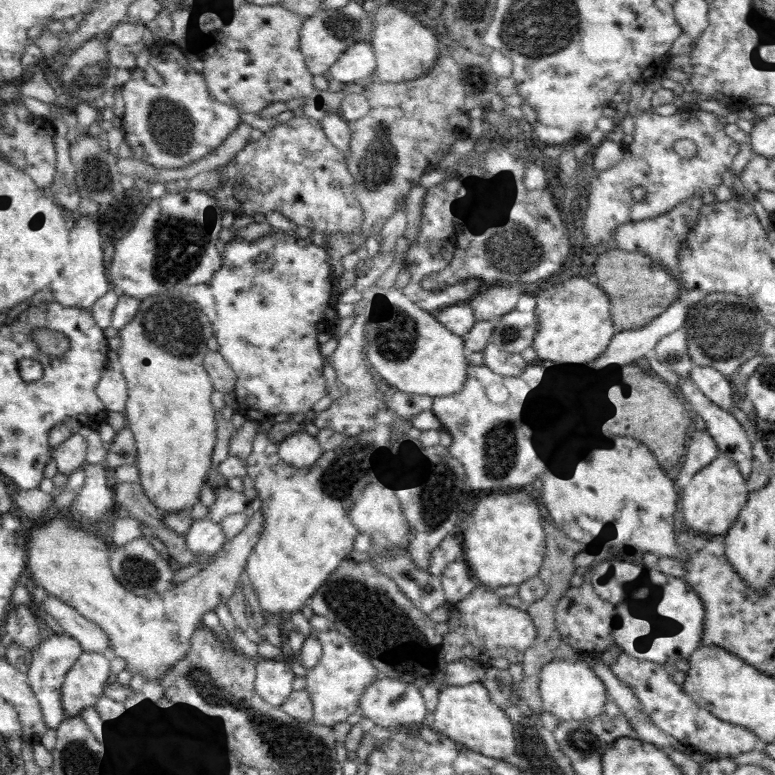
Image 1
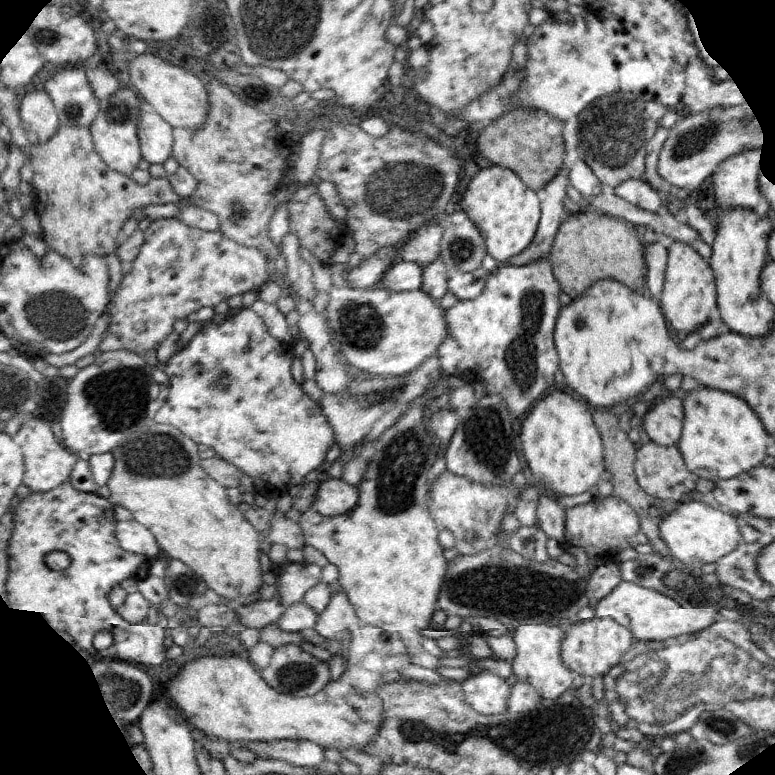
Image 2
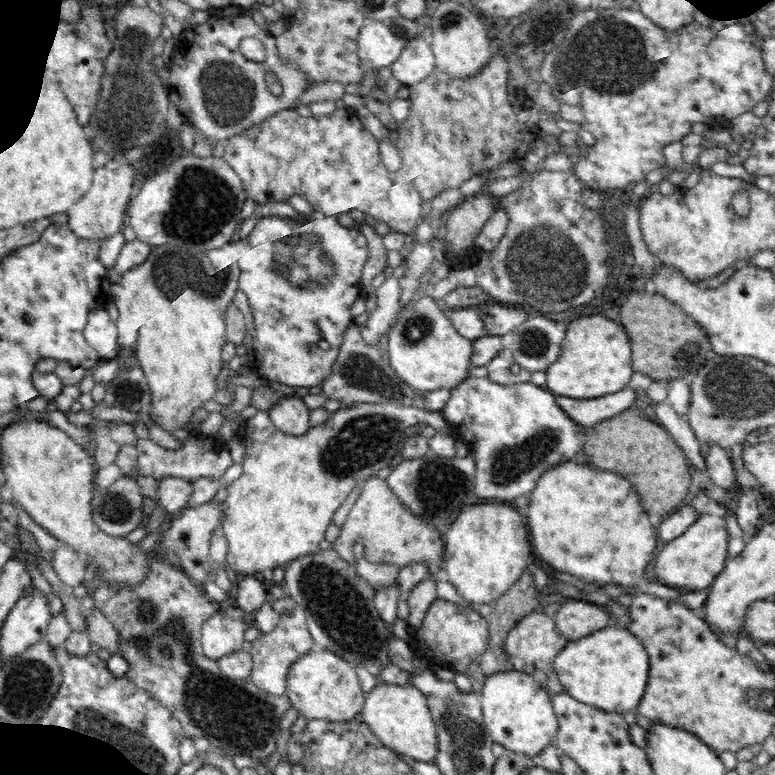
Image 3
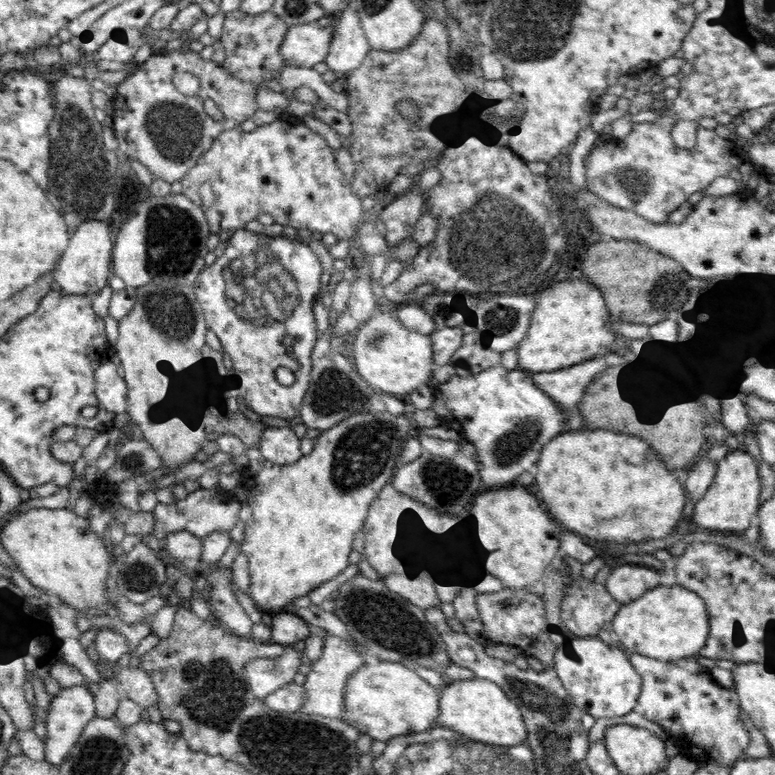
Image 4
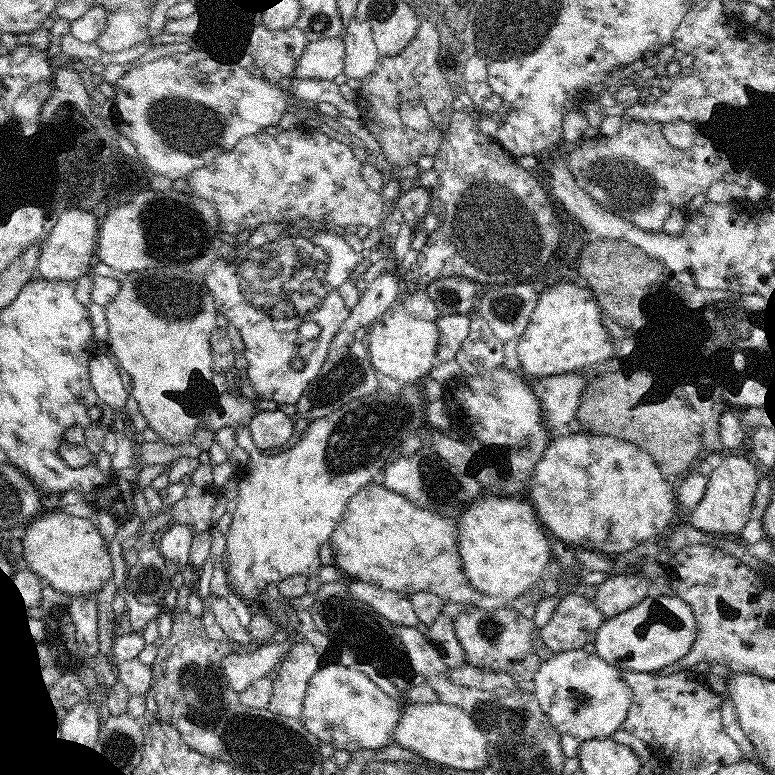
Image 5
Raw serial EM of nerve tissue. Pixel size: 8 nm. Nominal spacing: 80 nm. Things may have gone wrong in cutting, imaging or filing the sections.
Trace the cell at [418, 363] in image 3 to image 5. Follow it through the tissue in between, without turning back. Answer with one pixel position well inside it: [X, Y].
[404, 348]

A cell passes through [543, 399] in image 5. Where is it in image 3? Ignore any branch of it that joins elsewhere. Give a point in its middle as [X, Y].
[587, 413]

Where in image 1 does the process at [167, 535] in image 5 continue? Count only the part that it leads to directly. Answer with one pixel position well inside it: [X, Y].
[205, 537]

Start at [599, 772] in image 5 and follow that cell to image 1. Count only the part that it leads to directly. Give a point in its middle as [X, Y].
[638, 770]

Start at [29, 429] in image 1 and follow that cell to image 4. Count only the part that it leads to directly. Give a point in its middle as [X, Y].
[61, 347]

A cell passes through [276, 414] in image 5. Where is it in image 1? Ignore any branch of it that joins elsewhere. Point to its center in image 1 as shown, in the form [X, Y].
[300, 450]

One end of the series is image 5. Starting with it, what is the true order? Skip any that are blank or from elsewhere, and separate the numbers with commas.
5, 4, 3, 2, 1

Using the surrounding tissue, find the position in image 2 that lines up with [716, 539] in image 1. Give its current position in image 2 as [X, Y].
[712, 326]

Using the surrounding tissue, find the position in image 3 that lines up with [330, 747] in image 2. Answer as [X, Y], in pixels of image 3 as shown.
[86, 582]

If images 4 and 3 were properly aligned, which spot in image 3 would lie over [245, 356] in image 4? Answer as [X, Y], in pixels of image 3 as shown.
[272, 319]

